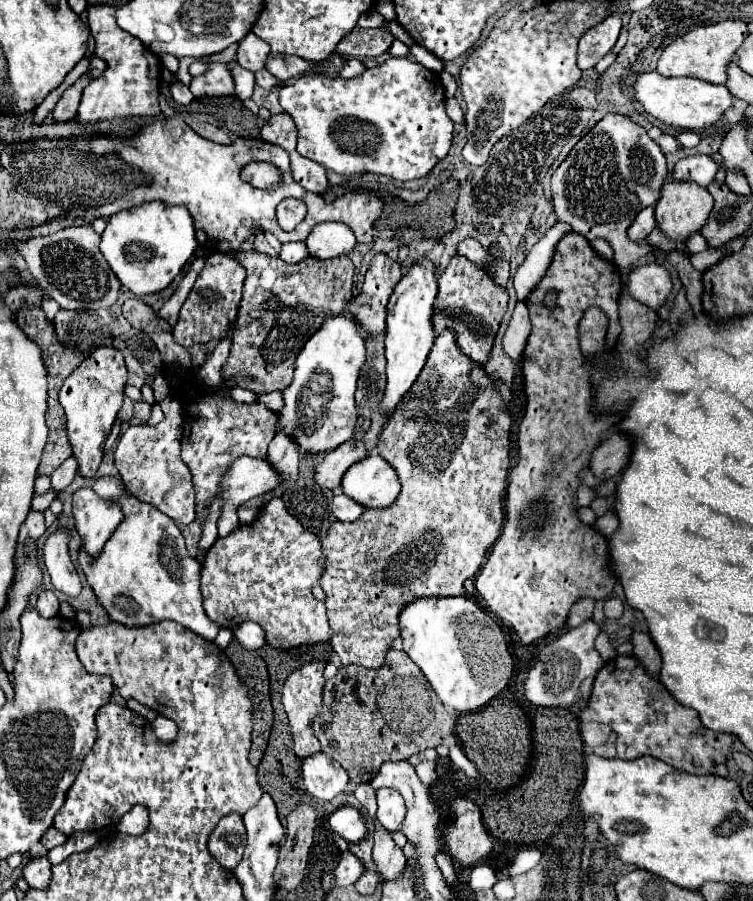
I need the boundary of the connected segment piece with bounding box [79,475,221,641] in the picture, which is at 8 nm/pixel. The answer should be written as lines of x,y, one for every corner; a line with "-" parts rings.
117,475
95,479
93,491
103,499
121,505
123,511
123,521
115,529
115,535
107,539
107,545
101,549
99,557
91,557
83,545
79,547
79,565
109,617
127,627
173,619
187,625
187,629
205,637
207,641
213,641
221,627
205,615
199,581
201,565
197,559
189,557
183,535
175,521
171,521
171,517
159,509
131,497
123,485
123,479

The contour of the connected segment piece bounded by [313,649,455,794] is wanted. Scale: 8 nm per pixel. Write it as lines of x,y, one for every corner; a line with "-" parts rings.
389,649
387,661
379,671
363,669
359,665
341,667
333,679
325,683
323,691
323,711
313,721
313,731
321,741
321,751
329,755
333,761
339,761
343,769
349,773
349,781
345,791
352,794
357,783
371,781
383,761
401,761
409,759
411,755
427,749
437,747
443,743
445,737
453,735
455,731
455,717
451,717
445,705
439,701
433,689
427,689
427,697
431,697
431,721
419,729
419,733
395,733
387,721
383,721
383,713
379,713
379,693
383,693
383,685
387,681
395,681
395,677
419,677
423,681
423,671
401,651

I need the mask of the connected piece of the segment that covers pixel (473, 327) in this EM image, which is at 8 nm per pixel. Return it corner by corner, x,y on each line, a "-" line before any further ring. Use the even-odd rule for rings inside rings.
455,255
447,269
439,275
439,295
433,307
433,327
439,335
445,327
455,329
457,343
465,355
477,363
487,363
487,355
493,345
493,337
499,329
501,317
507,311
507,291
493,283
483,269
473,265
467,257

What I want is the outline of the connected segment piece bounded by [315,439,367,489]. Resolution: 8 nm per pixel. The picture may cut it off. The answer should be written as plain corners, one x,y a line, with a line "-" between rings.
345,441
343,445
339,445
335,451
325,453
325,457
319,459
317,467
315,467
315,481
323,487
335,489
341,483
343,473
357,461
367,457
367,449
363,441

